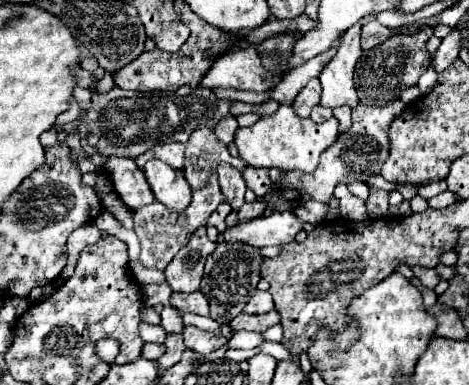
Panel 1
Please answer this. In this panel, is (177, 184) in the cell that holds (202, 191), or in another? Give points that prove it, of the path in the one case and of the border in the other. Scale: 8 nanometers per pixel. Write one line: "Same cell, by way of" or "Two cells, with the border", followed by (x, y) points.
Two cells, with the border (156, 202), (161, 202), (169, 211), (181, 212), (189, 207), (192, 201), (192, 186), (189, 185), (182, 170)

